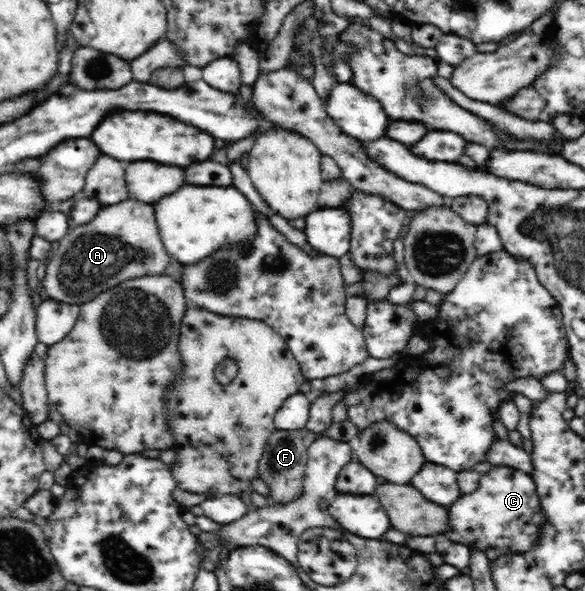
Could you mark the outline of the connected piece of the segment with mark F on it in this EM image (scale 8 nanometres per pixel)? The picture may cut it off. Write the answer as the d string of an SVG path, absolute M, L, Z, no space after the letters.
M305 428L301 430L277 429L266 442L265 450L259 462L261 479L267 483L272 504L287 505L295 498L304 495L304 472L308 462L308 448L315 440L315 433Z

